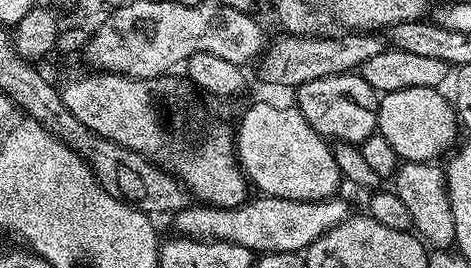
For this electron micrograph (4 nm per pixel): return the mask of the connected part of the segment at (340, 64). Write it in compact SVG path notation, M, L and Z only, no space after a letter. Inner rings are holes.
M348 32L334 34L332 38L314 38L300 34L280 33L266 43L265 49L258 59L259 74L271 86L291 86L298 88L301 84L309 84L309 80L321 80L321 76L337 76L358 71L365 60L385 52L389 42L379 32Z

